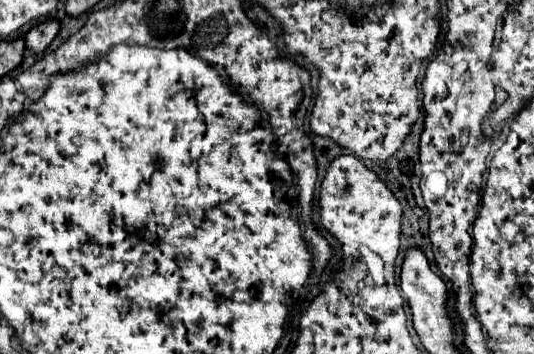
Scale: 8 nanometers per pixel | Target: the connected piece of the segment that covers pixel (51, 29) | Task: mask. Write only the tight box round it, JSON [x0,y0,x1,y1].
[26,19,60,53]

